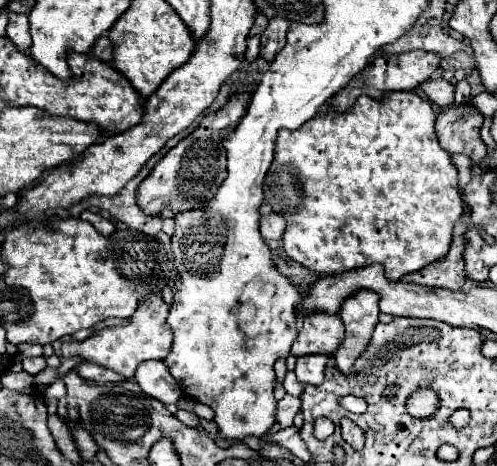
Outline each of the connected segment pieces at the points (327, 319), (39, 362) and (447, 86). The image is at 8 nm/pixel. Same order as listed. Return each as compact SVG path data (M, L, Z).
M309 315L303 321L303 327L291 347L291 353L301 357L301 355L311 355L311 353L325 353L333 355L337 347L341 347L341 339L345 337L345 327L341 325L339 315Z
M27 357L27 359L23 359L23 369L31 375L37 375L39 371L45 369L45 357Z
M427 79L419 85L419 91L439 107L449 107L453 103L453 85L445 79Z

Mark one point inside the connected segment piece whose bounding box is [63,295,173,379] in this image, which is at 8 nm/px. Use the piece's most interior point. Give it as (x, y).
(121, 349)

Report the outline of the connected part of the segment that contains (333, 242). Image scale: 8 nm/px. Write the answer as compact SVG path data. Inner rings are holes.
M393 91L385 95L383 101L375 101L367 95L361 95L361 99L357 99L349 111L329 113L325 117L317 115L297 131L281 129L275 141L275 159L263 183L263 195L265 195L265 201L273 207L273 211L283 213L287 219L287 229L283 233L283 249L289 259L301 263L303 267L309 267L315 273L327 273L327 275L341 275L365 265L381 263L387 271L387 279L399 281L403 275L419 271L421 267L427 267L429 263L443 259L447 255L451 245L451 235L453 235L453 223L461 219L461 215L465 215L465 201L461 197L457 175L459 173L451 159L451 153L445 153L445 149L439 145L437 131L435 131L435 113L431 109L431 103L427 99L421 99L413 91ZM289 191L293 191L295 197L289 199Z

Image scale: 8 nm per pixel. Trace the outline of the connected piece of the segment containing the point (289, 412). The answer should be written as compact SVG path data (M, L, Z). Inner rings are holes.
M285 395L279 403L277 403L277 423L279 427L289 427L293 425L293 417L297 415L297 411L301 409L301 399L299 397L291 397L291 395Z

